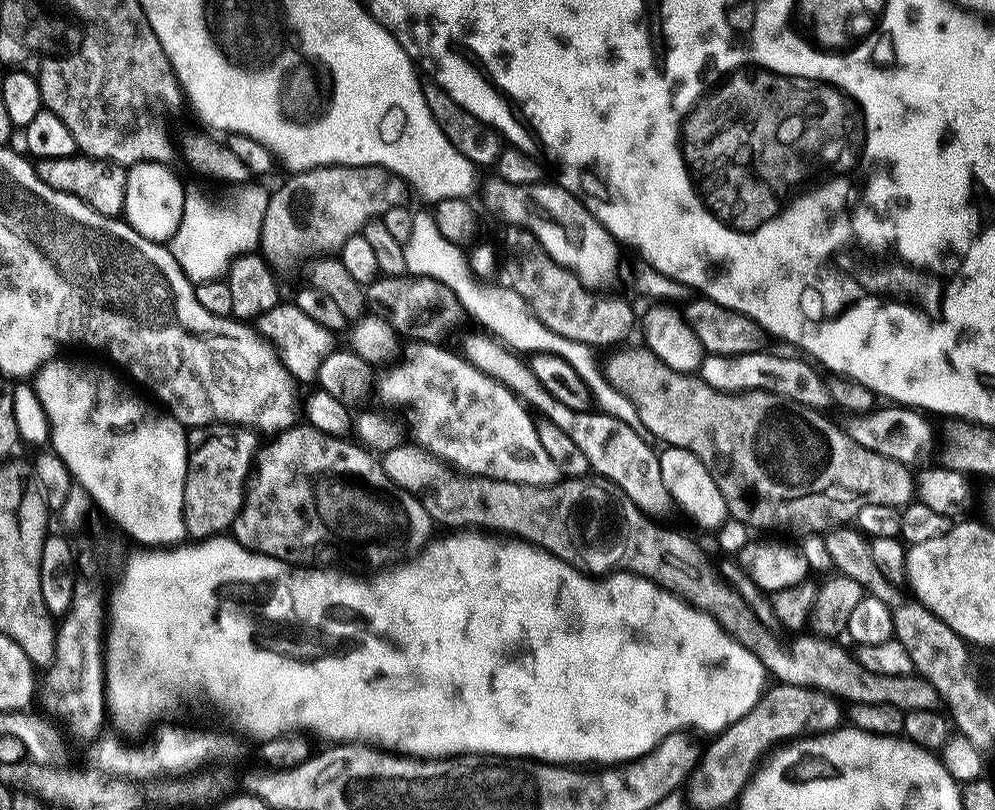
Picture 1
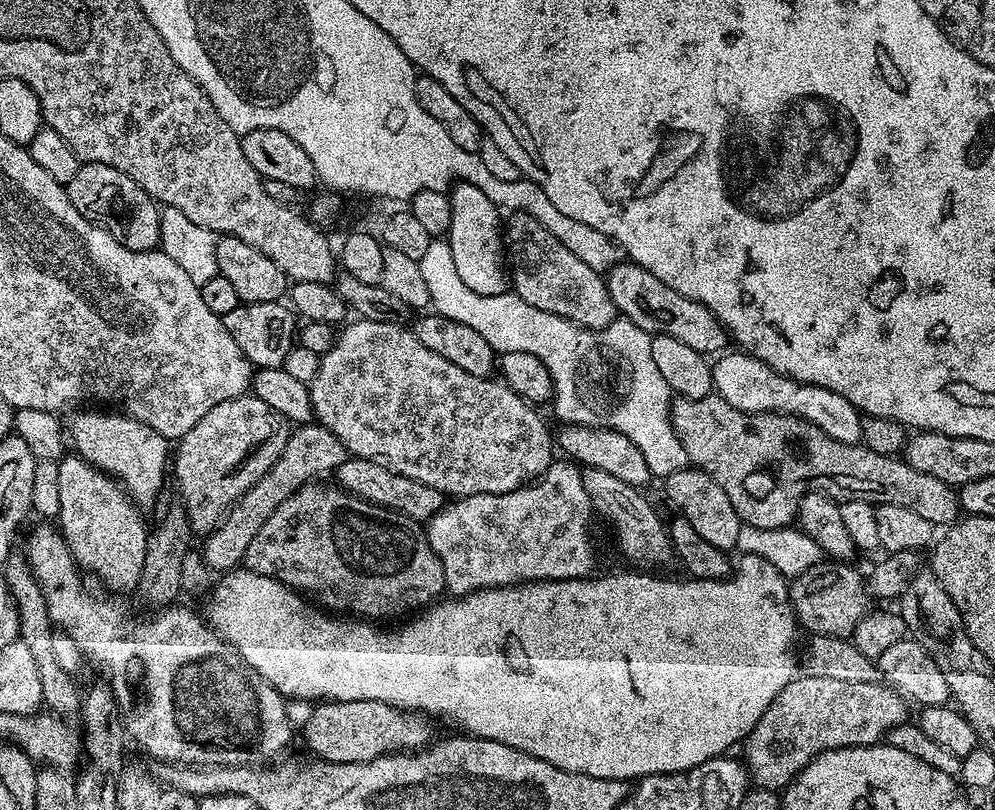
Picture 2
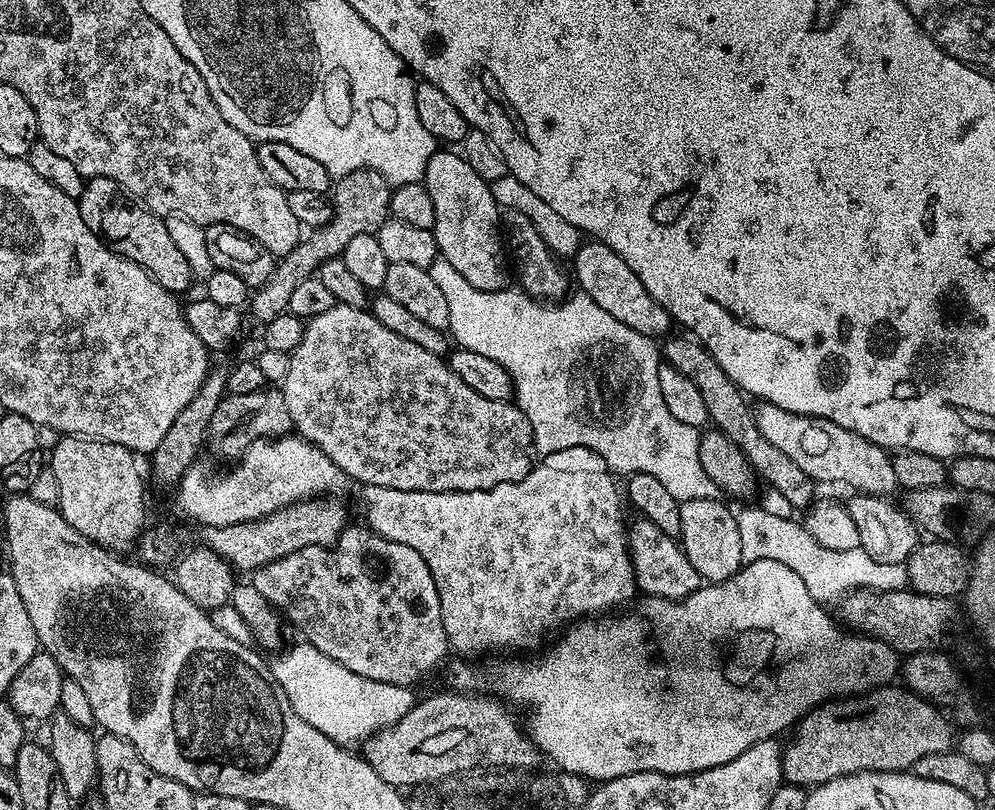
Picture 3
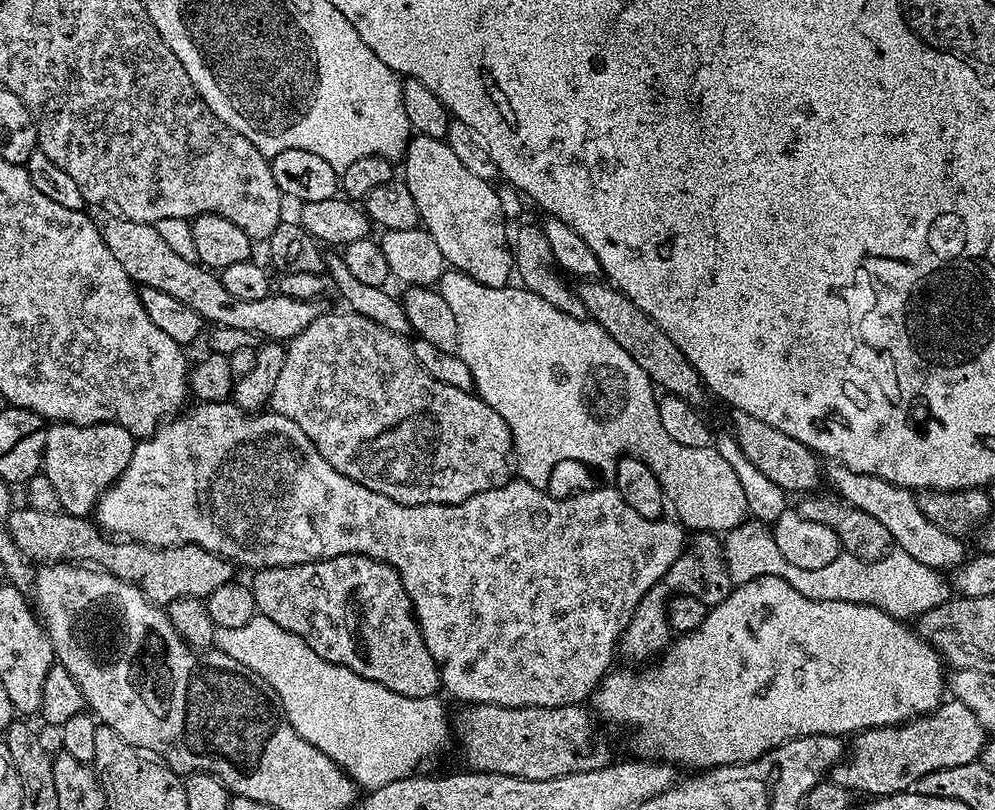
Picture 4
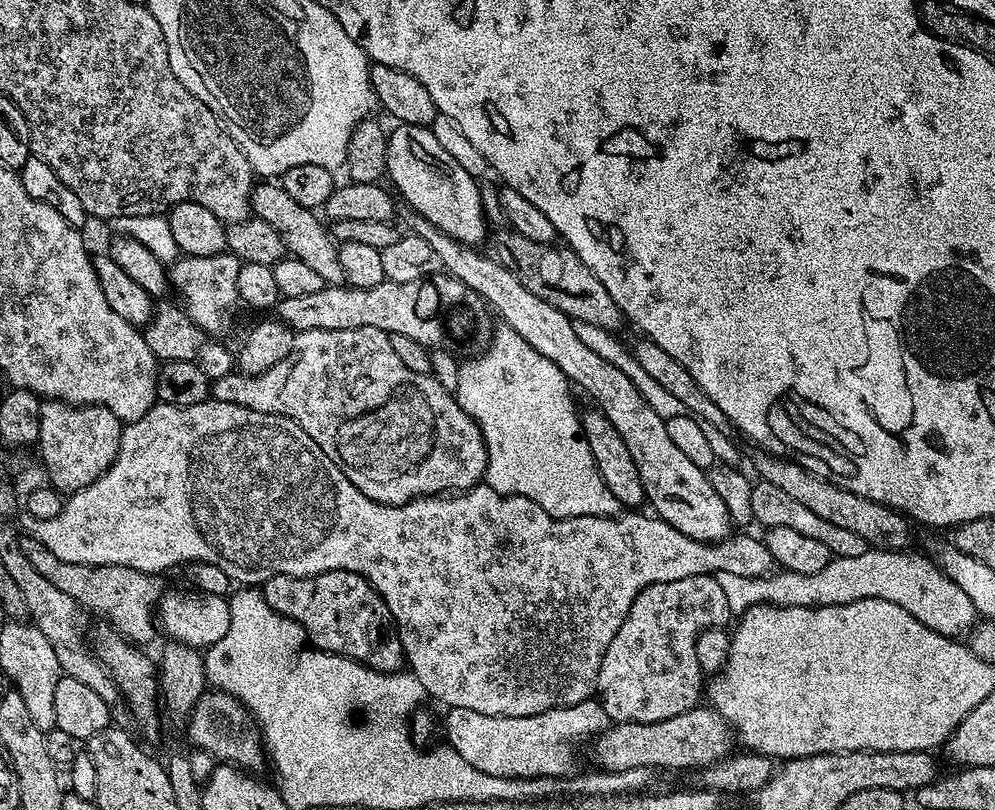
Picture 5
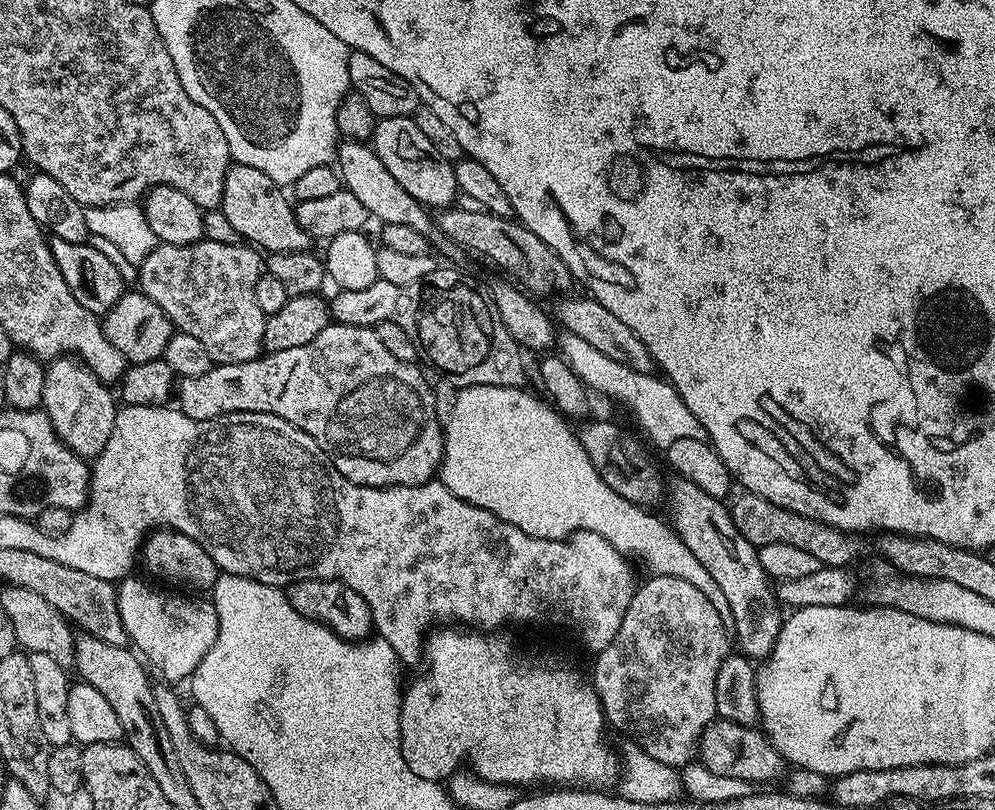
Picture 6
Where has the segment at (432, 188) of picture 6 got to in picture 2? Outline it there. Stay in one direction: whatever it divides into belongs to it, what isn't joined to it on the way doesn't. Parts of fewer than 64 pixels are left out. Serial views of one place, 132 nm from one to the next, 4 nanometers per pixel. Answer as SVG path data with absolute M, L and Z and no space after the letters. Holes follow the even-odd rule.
M456 182L447 193L450 202L450 230L447 242L458 278L479 296L504 296L510 288L510 272L504 269L506 240L502 235L502 212L478 186Z

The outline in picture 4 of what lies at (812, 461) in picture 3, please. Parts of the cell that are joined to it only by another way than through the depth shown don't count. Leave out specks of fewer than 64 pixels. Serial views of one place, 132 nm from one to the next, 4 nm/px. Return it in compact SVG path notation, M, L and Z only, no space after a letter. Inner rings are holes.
M835 462L827 465L826 480L827 483L828 480L832 483L832 488L836 491L833 493L844 503L870 514L870 518L878 518L878 522L882 522L882 526L890 530L893 545L899 551L910 554L910 558L918 558L918 562L923 562L925 566L937 570L945 570L944 568L955 570L964 563L966 559L965 541L956 539L930 522L918 508L916 497L909 489L899 488L896 484L886 482L877 476L858 474Z

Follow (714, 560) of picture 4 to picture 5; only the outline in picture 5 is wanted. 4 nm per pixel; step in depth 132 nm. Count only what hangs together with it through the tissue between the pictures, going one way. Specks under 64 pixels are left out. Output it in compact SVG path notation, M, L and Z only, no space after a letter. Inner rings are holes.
M715 575L691 576L690 578L678 578L674 582L658 582L657 584L647 584L634 598L634 606L630 606L630 614L622 626L618 626L618 634L614 634L614 642L606 649L606 658L602 658L602 670L598 670L598 682L596 692L598 699L603 704L606 714L612 722L618 724L649 724L650 722L666 722L668 718L674 718L678 714L690 711L697 707L702 700L702 671L699 666L698 656L695 653L696 639L708 629L723 629L726 622L733 615L730 606L726 602L726 594L722 591L722 586L718 586Z

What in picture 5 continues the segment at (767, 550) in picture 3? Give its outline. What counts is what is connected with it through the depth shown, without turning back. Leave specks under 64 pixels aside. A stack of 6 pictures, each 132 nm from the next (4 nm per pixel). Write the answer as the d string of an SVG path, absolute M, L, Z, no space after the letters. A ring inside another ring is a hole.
M873 548L866 554L858 554L858 558L842 558L837 556L818 574L798 574L776 570L770 578L744 578L742 574L729 572L715 573L718 586L726 594L726 602L733 614L743 614L747 608L755 604L779 604L781 608L798 606L799 608L821 608L822 606L842 606L850 602L858 602L862 598L882 598L886 602L894 602L906 610L906 614L914 614L922 626L930 626L943 636L960 638L977 623L978 613L974 602L955 582L950 582L946 574L927 555L915 556L912 550L903 552L887 552L881 548Z

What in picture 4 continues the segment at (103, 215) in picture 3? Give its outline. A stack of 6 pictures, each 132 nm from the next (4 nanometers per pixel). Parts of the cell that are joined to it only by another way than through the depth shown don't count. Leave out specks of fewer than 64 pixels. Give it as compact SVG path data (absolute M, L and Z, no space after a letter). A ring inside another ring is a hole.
M119 214L99 217L98 227L102 242L118 258L122 270L137 284L145 288L162 290L178 302L186 302L209 325L234 330L250 330L257 338L268 342L287 342L293 340L322 311L320 300L299 300L286 298L279 294L269 294L266 298L257 298L254 302L241 302L226 291L219 275L215 271L201 266L197 262L186 262L176 251L170 250L162 238L159 227L126 219Z

